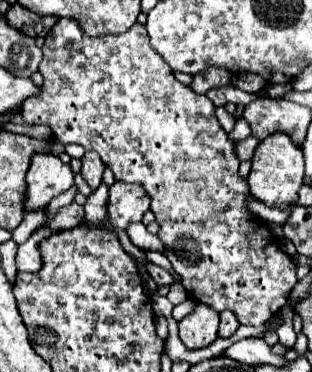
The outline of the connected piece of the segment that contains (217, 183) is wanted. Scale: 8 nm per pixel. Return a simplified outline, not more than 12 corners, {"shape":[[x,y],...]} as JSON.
{"shape":[[58,19],[28,125],[142,183],[188,295],[262,325],[296,265],[252,229],[214,103],[146,27]]}

